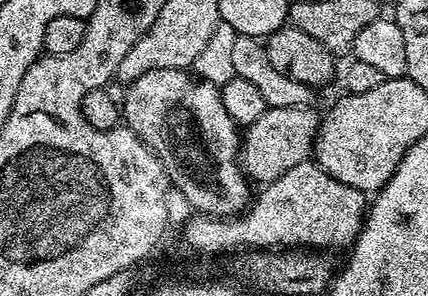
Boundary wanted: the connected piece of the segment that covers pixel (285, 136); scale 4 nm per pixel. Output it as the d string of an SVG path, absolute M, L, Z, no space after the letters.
M296 106L295 108L275 108L266 107L265 111L254 124L244 129L242 135L241 148L239 151L239 161L242 169L252 181L259 181L260 184L274 182L284 172L293 168L296 164L306 161L312 155L313 139L317 136L317 129L320 126L320 113L313 110L314 107Z

